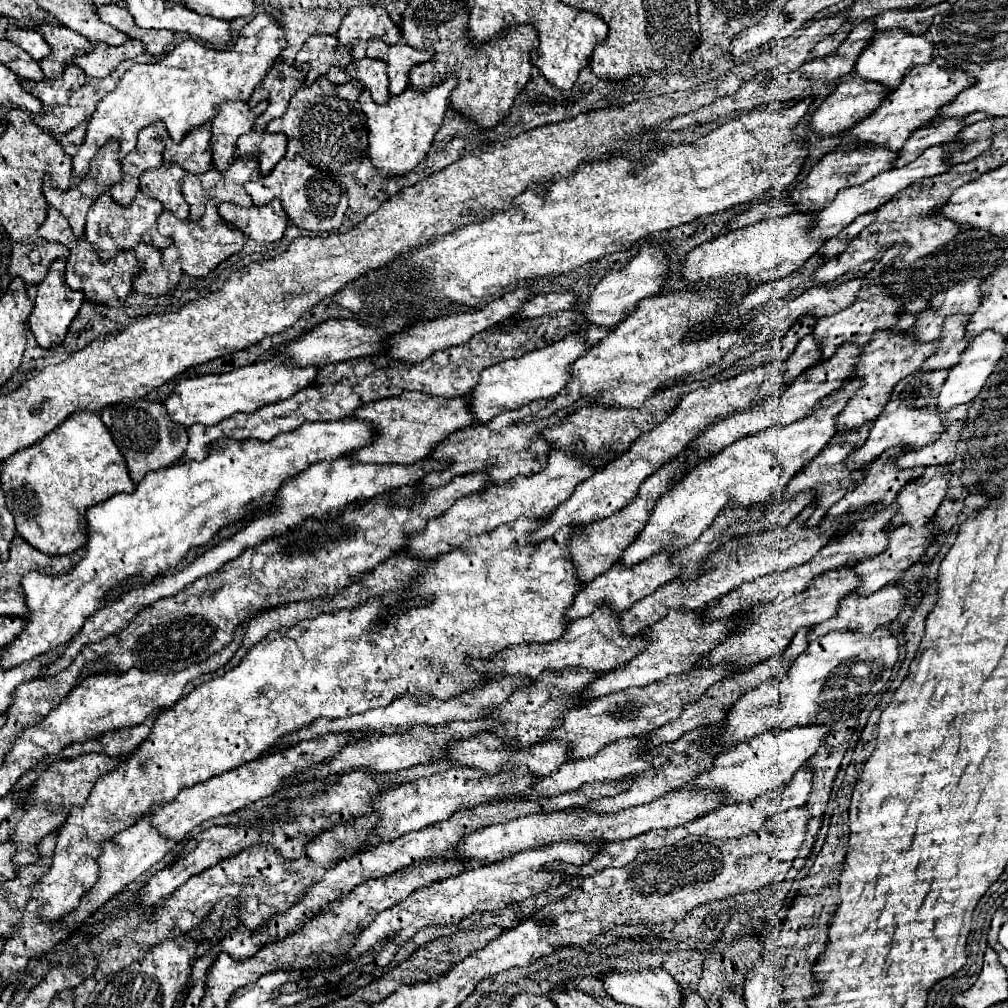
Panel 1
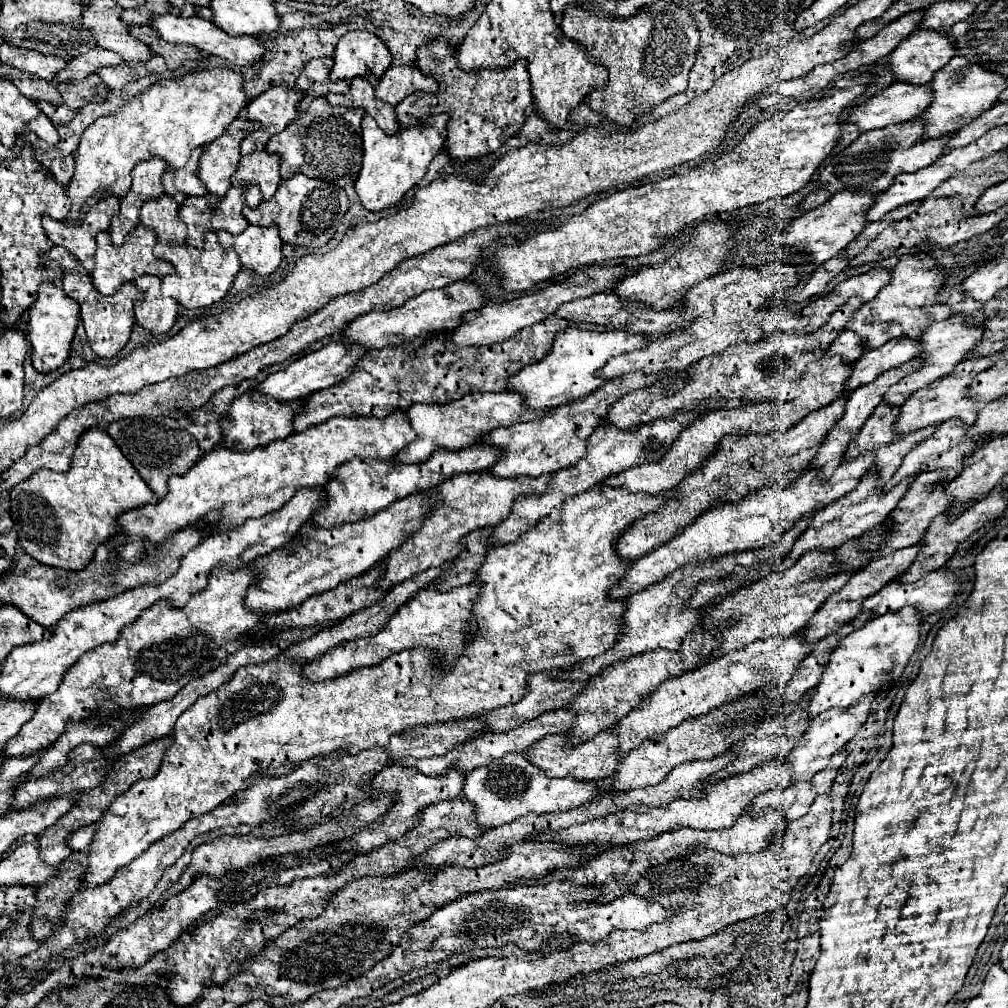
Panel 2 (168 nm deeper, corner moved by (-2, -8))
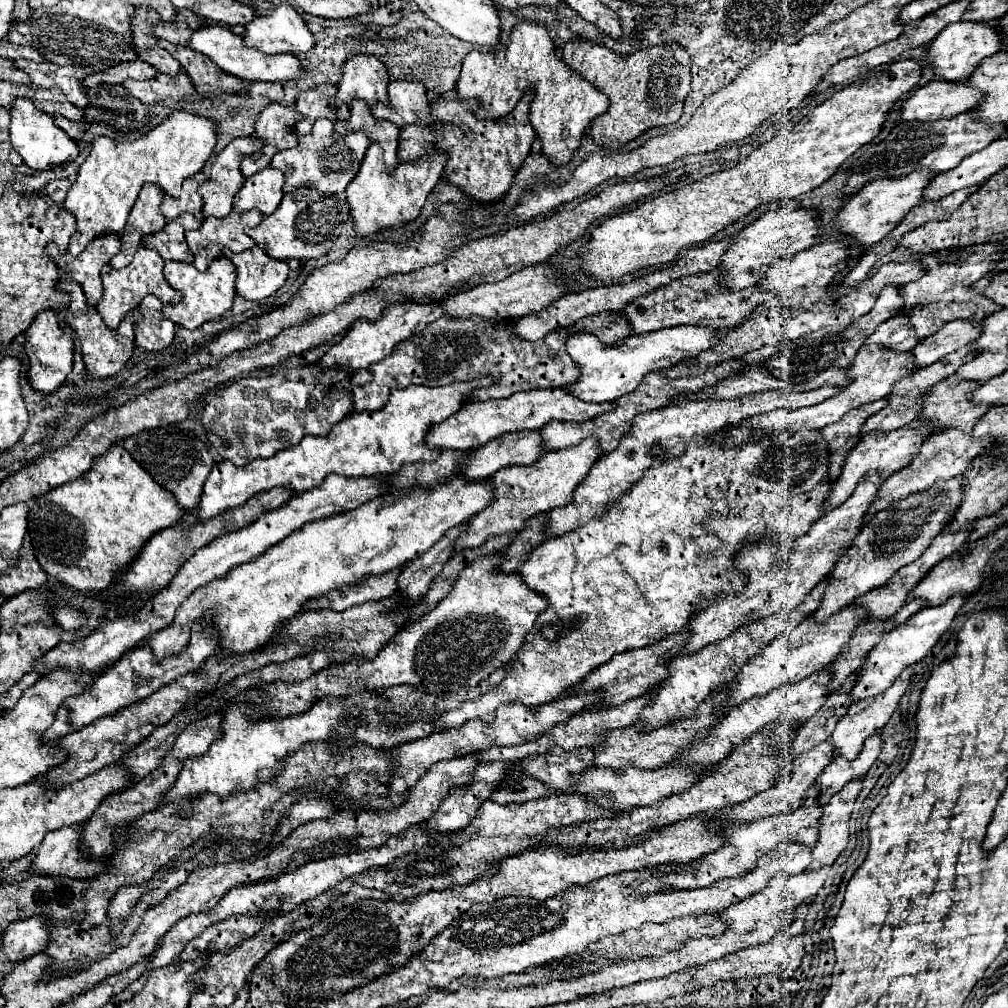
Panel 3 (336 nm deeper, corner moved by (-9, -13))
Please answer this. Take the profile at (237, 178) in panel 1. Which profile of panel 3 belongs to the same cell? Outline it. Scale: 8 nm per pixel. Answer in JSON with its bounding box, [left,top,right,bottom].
[186,211,260,271]

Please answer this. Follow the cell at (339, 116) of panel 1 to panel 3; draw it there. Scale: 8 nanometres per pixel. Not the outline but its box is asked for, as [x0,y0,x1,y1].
[270,119,370,195]

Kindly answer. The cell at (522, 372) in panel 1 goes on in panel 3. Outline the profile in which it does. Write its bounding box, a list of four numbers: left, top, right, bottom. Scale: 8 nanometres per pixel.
[566,325,722,403]

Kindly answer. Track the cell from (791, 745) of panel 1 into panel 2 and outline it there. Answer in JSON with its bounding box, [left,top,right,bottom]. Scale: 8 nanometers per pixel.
[787,694,873,782]

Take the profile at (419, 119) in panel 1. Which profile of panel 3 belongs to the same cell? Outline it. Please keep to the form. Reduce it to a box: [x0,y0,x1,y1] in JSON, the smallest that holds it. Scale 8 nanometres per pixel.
[346,143,446,239]

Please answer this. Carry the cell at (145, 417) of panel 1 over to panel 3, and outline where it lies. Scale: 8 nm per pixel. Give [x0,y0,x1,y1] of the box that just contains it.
[122,425,216,509]

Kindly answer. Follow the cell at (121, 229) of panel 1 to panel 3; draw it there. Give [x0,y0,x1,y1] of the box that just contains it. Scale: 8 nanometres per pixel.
[96,247,182,329]

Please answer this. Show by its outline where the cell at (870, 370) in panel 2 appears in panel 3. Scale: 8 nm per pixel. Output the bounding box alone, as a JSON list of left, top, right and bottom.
[912,319,982,367]

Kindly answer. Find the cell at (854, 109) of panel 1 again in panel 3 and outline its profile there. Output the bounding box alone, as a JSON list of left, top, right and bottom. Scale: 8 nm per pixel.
[900,81,982,121]

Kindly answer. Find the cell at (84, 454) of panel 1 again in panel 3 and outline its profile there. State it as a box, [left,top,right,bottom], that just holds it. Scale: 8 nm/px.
[28,443,184,595]

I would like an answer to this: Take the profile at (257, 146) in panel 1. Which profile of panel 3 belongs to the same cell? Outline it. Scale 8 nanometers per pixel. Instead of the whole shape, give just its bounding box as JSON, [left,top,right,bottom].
[234,167,284,215]

